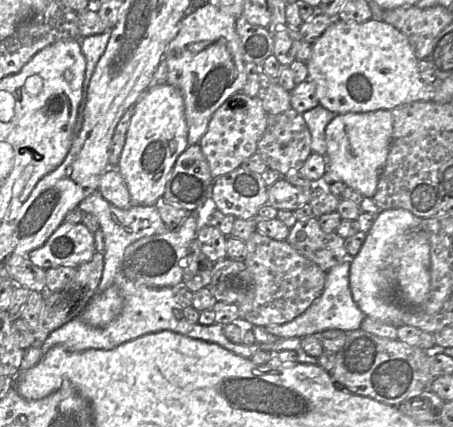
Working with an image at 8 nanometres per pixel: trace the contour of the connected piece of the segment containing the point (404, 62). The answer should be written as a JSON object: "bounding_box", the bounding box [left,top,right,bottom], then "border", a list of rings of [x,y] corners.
{"bounding_box":[308,19,437,114],"border":[[[369,19],[363,23],[335,20],[313,44],[308,59],[308,76],[315,83],[319,104],[335,114],[392,110],[413,101],[432,101],[437,85],[425,83],[419,74],[418,59],[408,38],[383,20]]]}

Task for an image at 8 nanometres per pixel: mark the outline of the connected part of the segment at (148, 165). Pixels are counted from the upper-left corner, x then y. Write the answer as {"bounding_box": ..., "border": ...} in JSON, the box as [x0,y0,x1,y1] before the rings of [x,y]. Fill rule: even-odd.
{"bounding_box":[115,83,189,206],"border":[[[165,83],[153,89],[148,89],[144,93],[144,95],[139,99],[139,101],[135,104],[135,111],[131,118],[130,125],[127,131],[125,145],[122,150],[119,163],[117,167],[115,168],[117,171],[120,172],[120,174],[124,177],[126,181],[131,199],[134,203],[133,205],[155,206],[157,200],[163,197],[167,180],[175,165],[177,158],[186,150],[188,145],[189,145],[188,144],[188,125],[187,125],[186,115],[185,115],[185,104],[184,104],[183,95],[180,92],[180,90],[169,83]]]}

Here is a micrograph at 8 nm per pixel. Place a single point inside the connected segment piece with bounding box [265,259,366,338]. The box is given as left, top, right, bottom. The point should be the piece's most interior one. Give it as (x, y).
(335, 308)

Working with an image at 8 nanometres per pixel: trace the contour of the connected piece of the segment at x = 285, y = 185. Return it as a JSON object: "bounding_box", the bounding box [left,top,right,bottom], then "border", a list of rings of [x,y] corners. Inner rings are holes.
{"bounding_box":[267,177,312,211],"border":[[[281,177],[272,186],[268,187],[267,194],[267,204],[278,210],[295,211],[310,202],[312,189],[295,187]]]}

